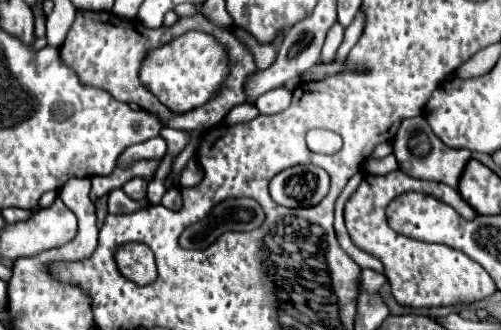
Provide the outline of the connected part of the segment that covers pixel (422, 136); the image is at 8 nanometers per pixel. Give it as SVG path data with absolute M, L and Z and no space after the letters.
M423 114L415 116L415 118L407 118L401 122L397 136L395 136L395 142L393 142L393 154L399 162L399 170L403 170L405 174L409 174L413 178L443 182L443 184L449 184L453 188L457 188L459 176L461 176L467 160L471 158L469 150L455 150L455 148L441 144L441 140L433 134L433 130Z

